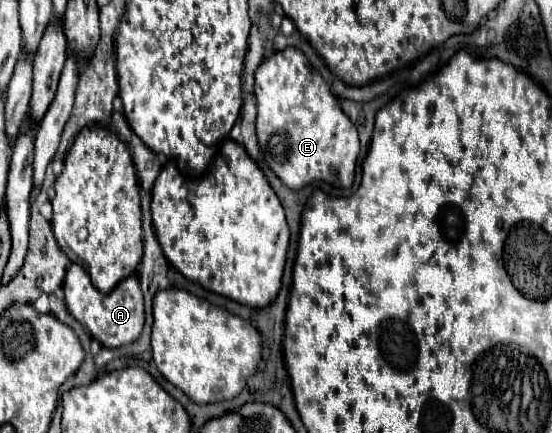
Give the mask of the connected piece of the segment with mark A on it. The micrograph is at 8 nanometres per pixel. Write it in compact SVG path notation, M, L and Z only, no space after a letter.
M70 264L68 272L66 272L66 278L64 278L64 300L66 300L66 306L68 306L70 314L92 334L92 338L96 338L106 348L116 348L116 346L122 346L122 344L130 344L142 332L144 300L142 300L142 292L138 288L138 278L136 276L128 276L112 292L102 294L92 286L90 276L82 266Z

